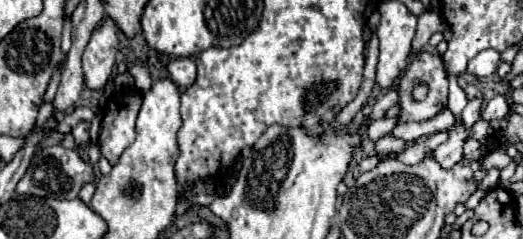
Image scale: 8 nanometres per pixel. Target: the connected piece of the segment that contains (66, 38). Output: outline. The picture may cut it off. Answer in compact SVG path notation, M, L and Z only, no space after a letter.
M66 17L61 36L61 48L65 55L70 50L71 45L72 45L72 22L70 17Z

